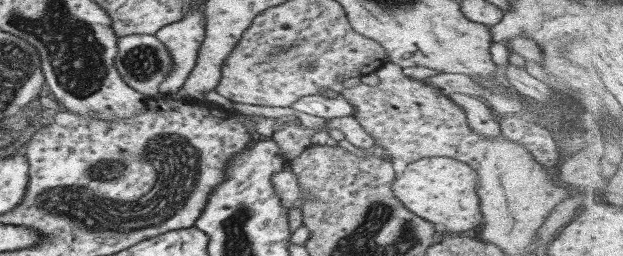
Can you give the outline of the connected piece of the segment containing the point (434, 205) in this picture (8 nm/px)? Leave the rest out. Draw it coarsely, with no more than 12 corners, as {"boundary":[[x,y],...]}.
{"boundary":[[446,157],[410,161],[391,182],[443,232],[480,224],[476,176]]}

